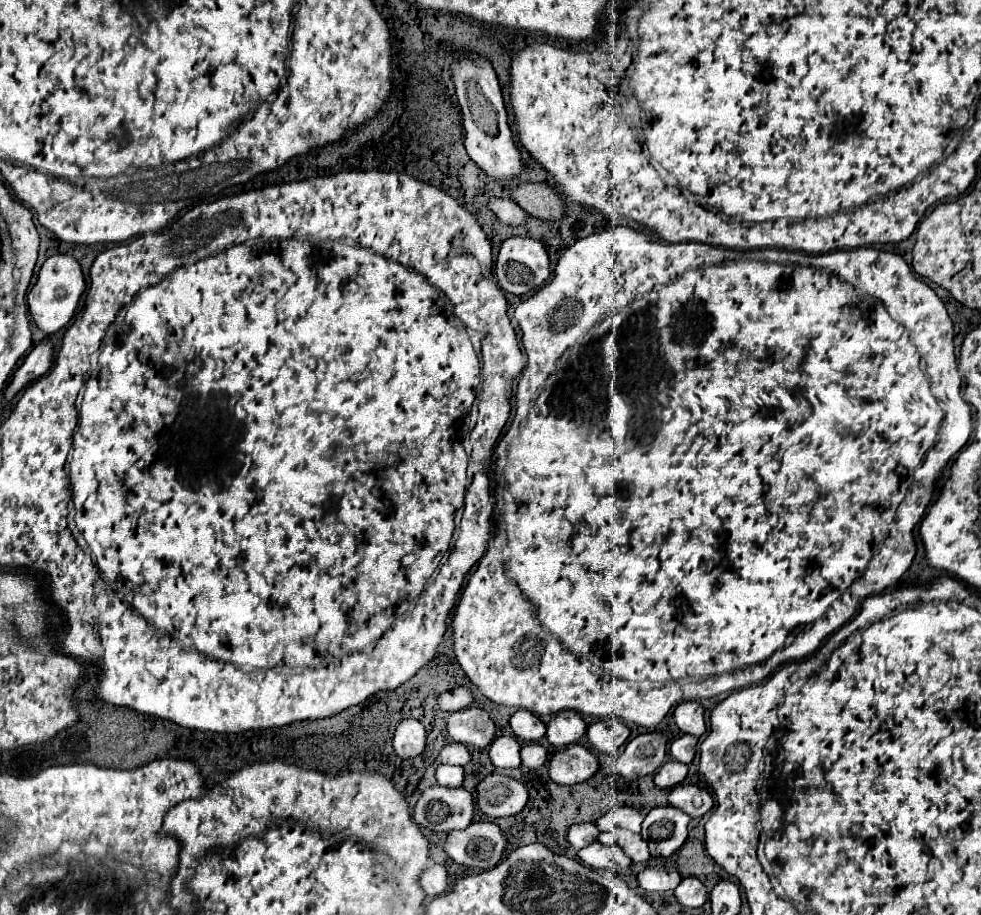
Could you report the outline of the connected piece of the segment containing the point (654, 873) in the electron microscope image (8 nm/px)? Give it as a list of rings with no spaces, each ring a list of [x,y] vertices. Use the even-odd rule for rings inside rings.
[[[645,866],[637,874],[637,882],[647,892],[667,892],[667,890],[677,888],[677,884],[681,882],[681,876],[677,870],[663,870],[663,868],[655,868],[655,866]]]

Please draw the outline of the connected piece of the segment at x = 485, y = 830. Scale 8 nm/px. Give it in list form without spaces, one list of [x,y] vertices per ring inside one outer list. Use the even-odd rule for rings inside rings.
[[[473,822],[465,830],[449,832],[445,852],[463,866],[489,870],[503,858],[507,840],[495,822]]]

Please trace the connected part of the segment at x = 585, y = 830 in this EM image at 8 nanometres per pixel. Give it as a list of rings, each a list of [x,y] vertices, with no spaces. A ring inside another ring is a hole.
[[[573,824],[567,832],[567,840],[575,850],[587,846],[589,842],[595,842],[597,836],[599,836],[599,828],[595,824]]]

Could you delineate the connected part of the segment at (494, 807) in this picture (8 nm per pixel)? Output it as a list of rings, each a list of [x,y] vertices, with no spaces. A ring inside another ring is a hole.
[[[491,774],[477,784],[477,806],[489,818],[519,814],[527,804],[527,788],[509,776]]]

